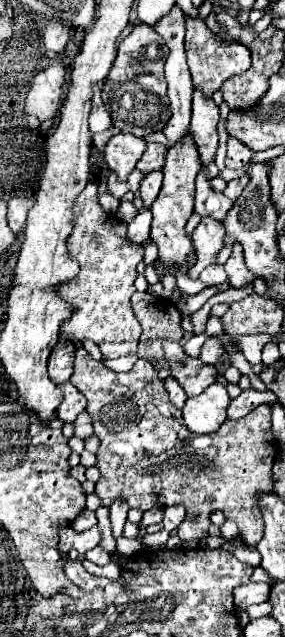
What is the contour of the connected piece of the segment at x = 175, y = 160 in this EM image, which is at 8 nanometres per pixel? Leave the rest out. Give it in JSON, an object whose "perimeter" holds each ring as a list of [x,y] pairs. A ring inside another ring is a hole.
{"perimeter":[[[188,133],[180,143],[168,147],[166,151],[166,159],[164,159],[164,167],[162,167],[162,173],[164,173],[164,183],[162,183],[162,189],[156,197],[156,201],[152,203],[150,211],[154,215],[152,219],[152,229],[150,229],[150,239],[158,245],[158,259],[164,263],[166,271],[170,271],[168,267],[178,263],[186,269],[186,255],[194,251],[192,247],[192,241],[190,237],[186,237],[186,231],[184,231],[184,225],[188,221],[188,217],[192,215],[194,211],[194,181],[196,181],[196,175],[202,171],[202,163],[200,163],[200,155],[198,155],[198,149],[196,149],[196,143],[192,139],[192,135]]]}

